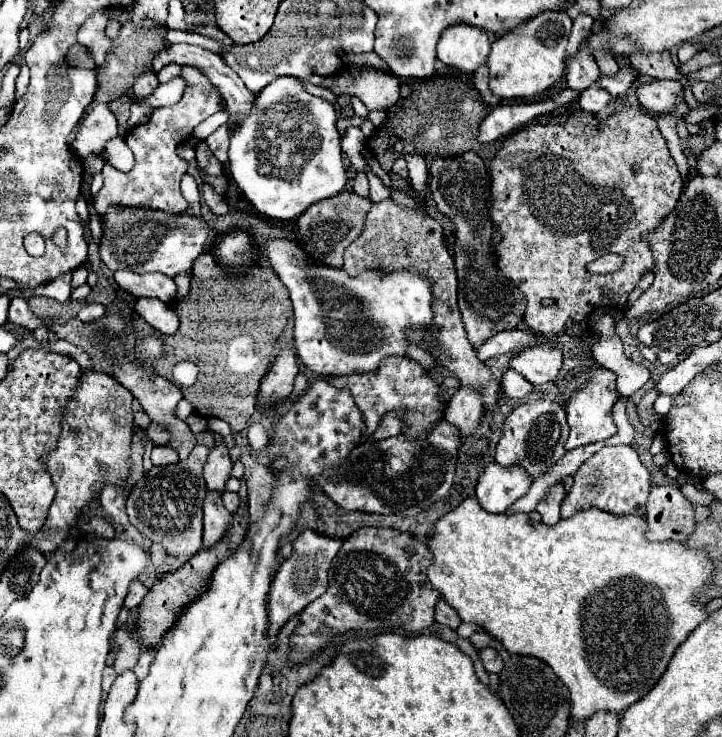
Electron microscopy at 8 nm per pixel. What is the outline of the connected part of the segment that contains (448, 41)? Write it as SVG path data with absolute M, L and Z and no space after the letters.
M457 24L445 28L437 44L437 58L461 72L473 74L479 66L487 62L489 56L489 36L479 28Z

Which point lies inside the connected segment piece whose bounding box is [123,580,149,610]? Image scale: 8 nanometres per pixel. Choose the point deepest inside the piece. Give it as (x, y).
(137, 590)

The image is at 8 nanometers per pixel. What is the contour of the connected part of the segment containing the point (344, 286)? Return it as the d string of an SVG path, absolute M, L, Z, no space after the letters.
M293 240L267 242L261 258L275 268L291 294L295 310L293 346L301 362L315 374L327 378L377 370L377 364L387 356L407 356L421 362L425 370L437 366L429 350L419 348L401 334L427 330L431 324L433 294L427 278L411 272L385 274L373 270L351 278L339 268L309 262Z

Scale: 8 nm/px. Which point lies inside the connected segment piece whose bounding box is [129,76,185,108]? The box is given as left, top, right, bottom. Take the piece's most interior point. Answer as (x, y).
(165, 94)

